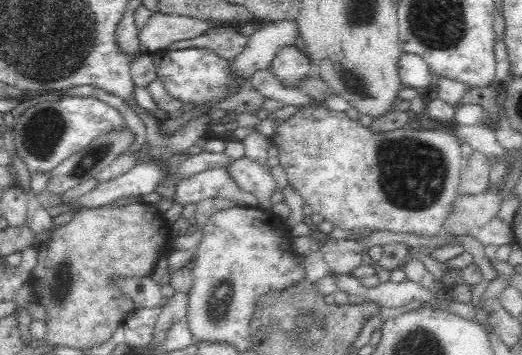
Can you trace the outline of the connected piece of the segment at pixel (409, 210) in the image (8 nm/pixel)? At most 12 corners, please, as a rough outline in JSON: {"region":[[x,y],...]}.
{"region":[[326,106],[273,134],[334,227],[444,236],[465,158],[445,125]]}

